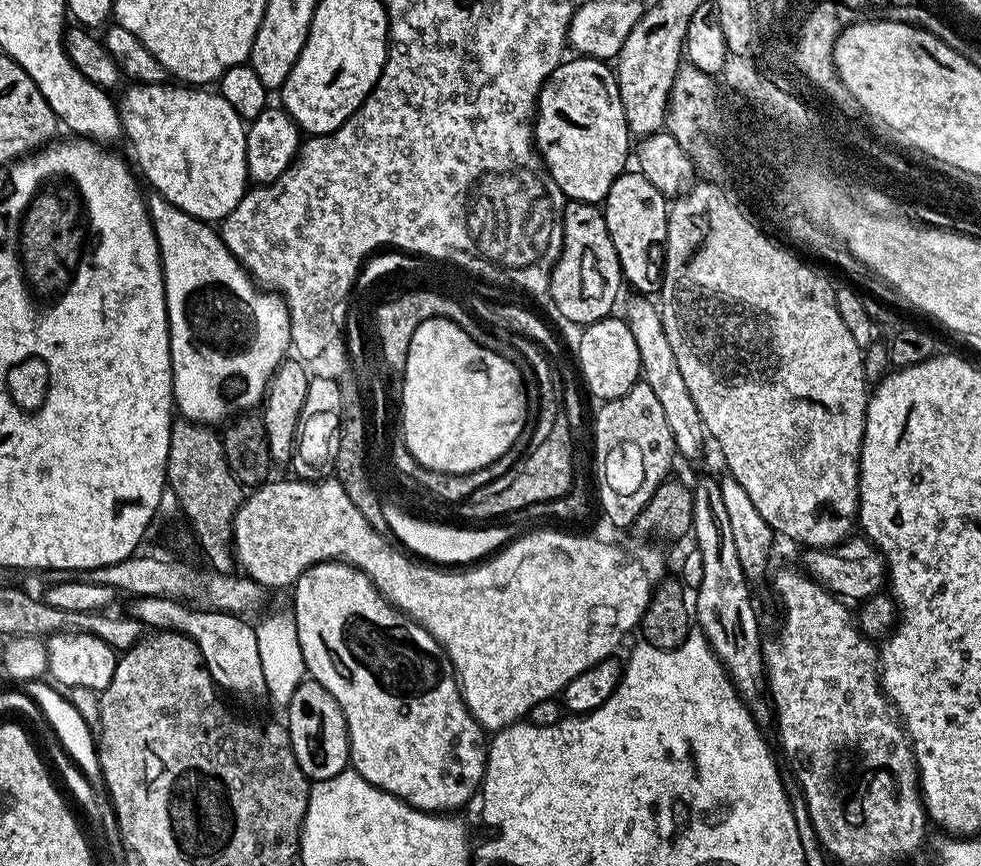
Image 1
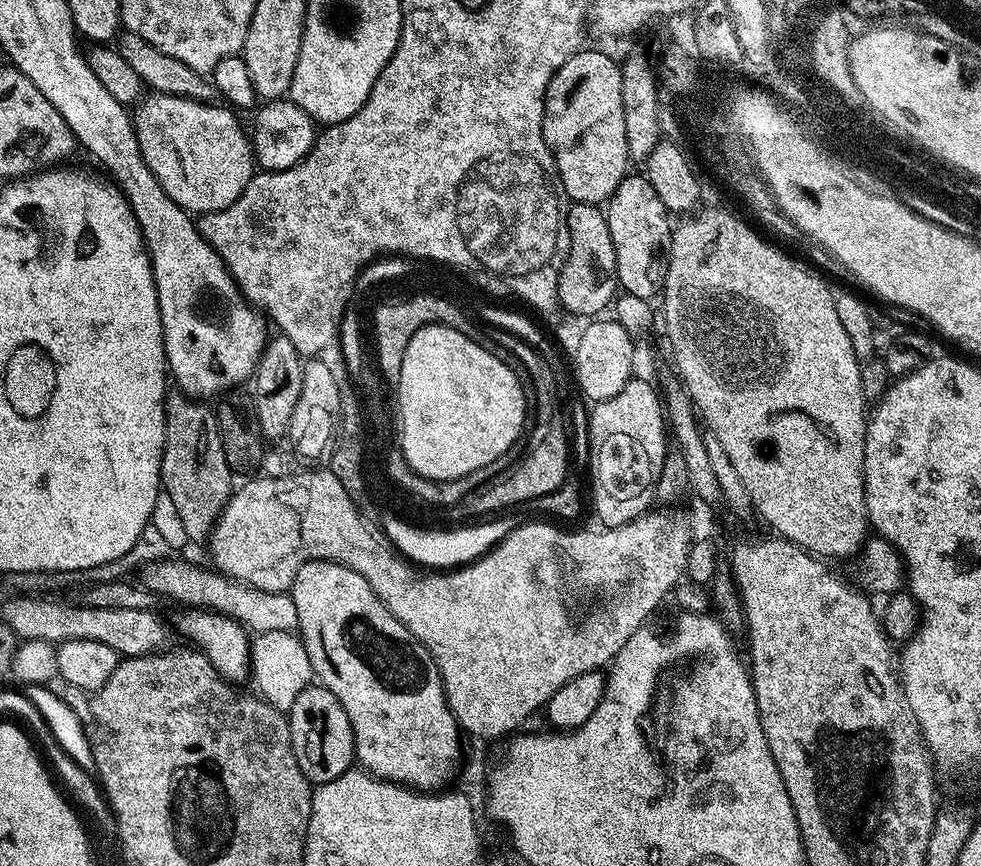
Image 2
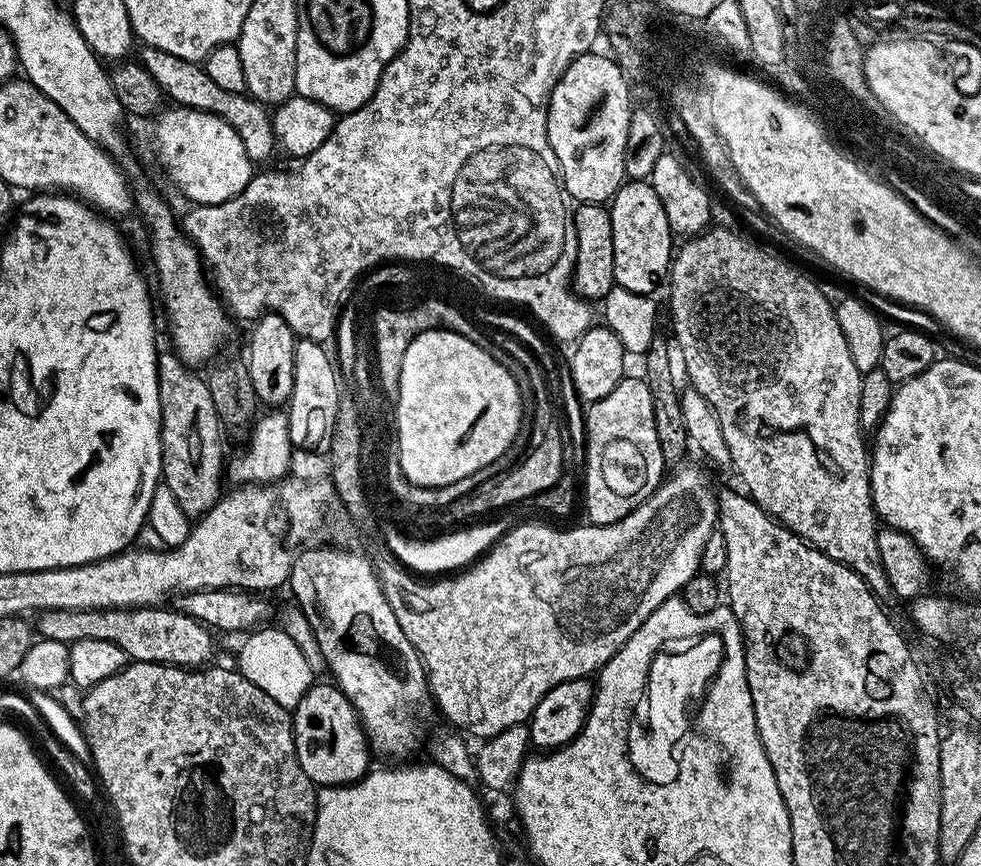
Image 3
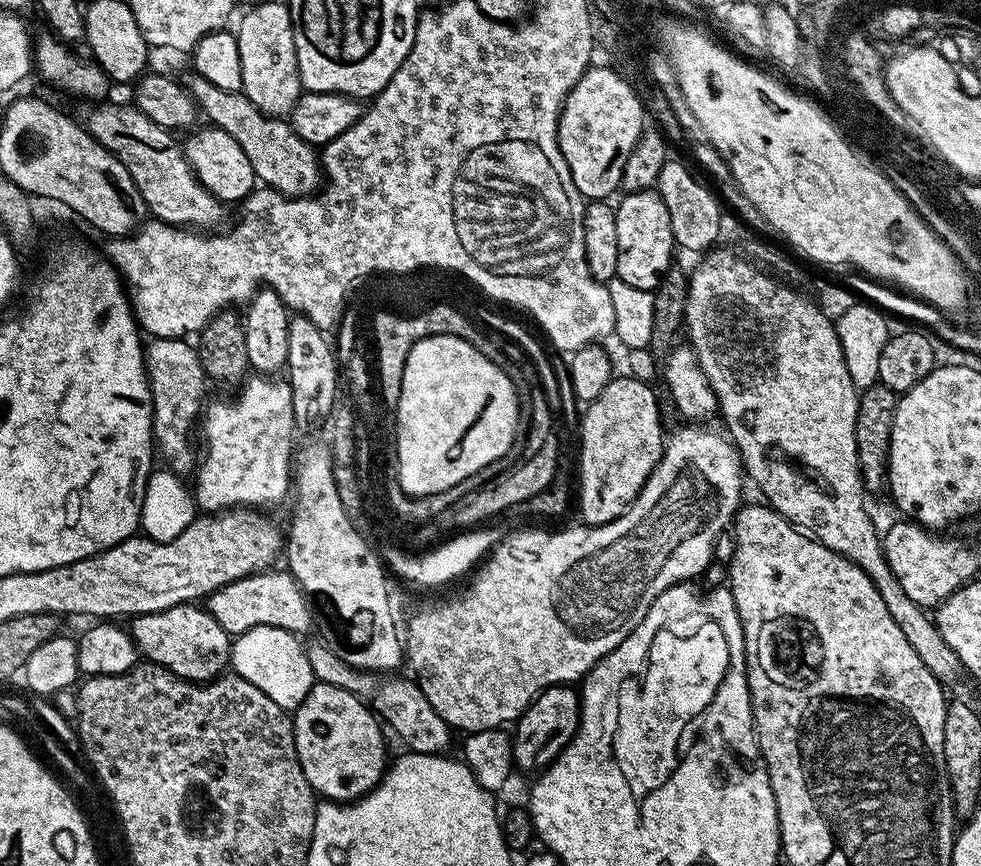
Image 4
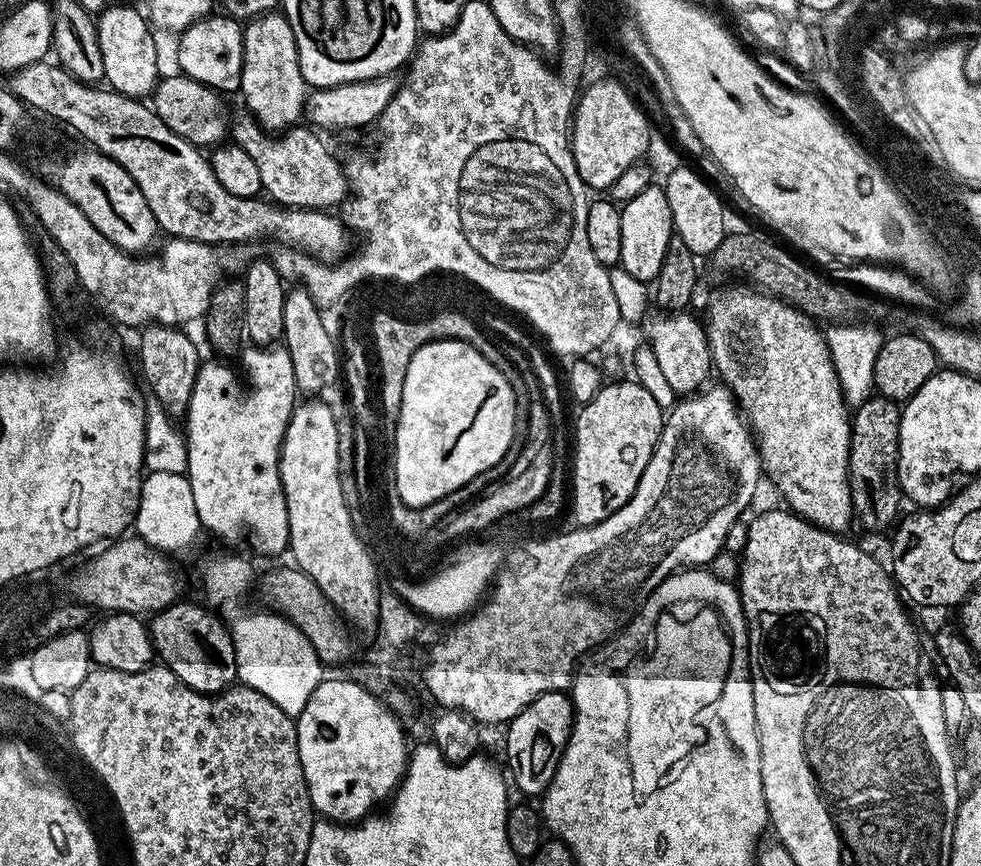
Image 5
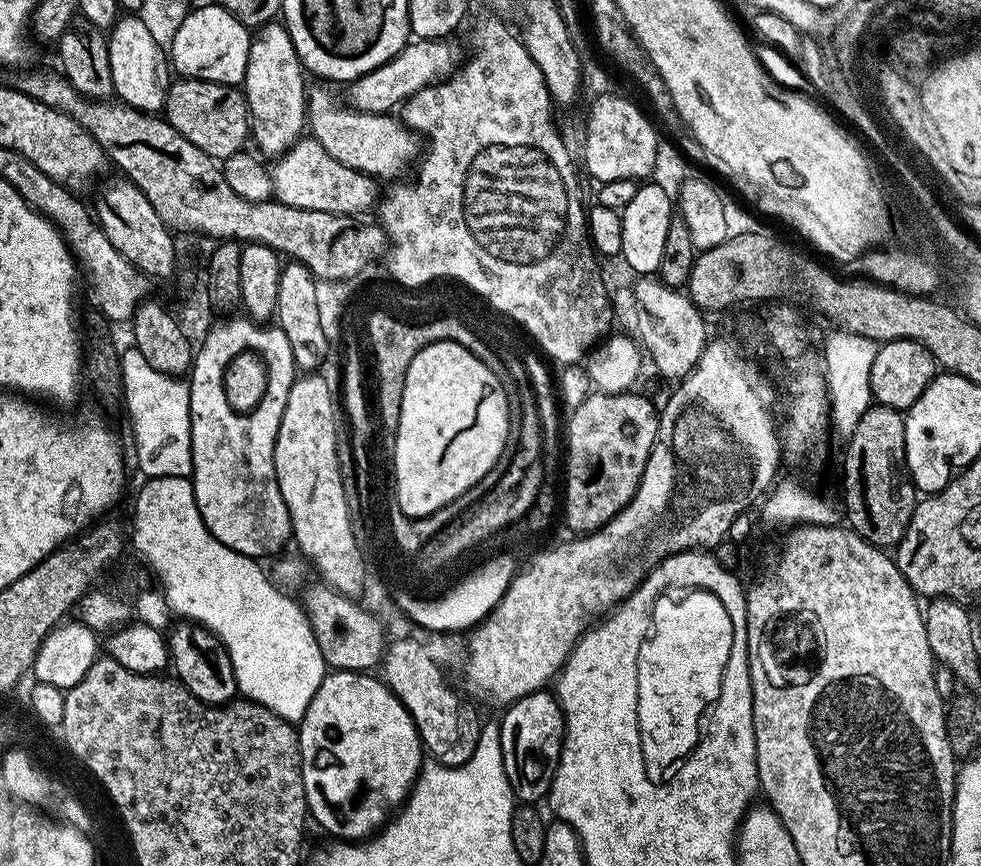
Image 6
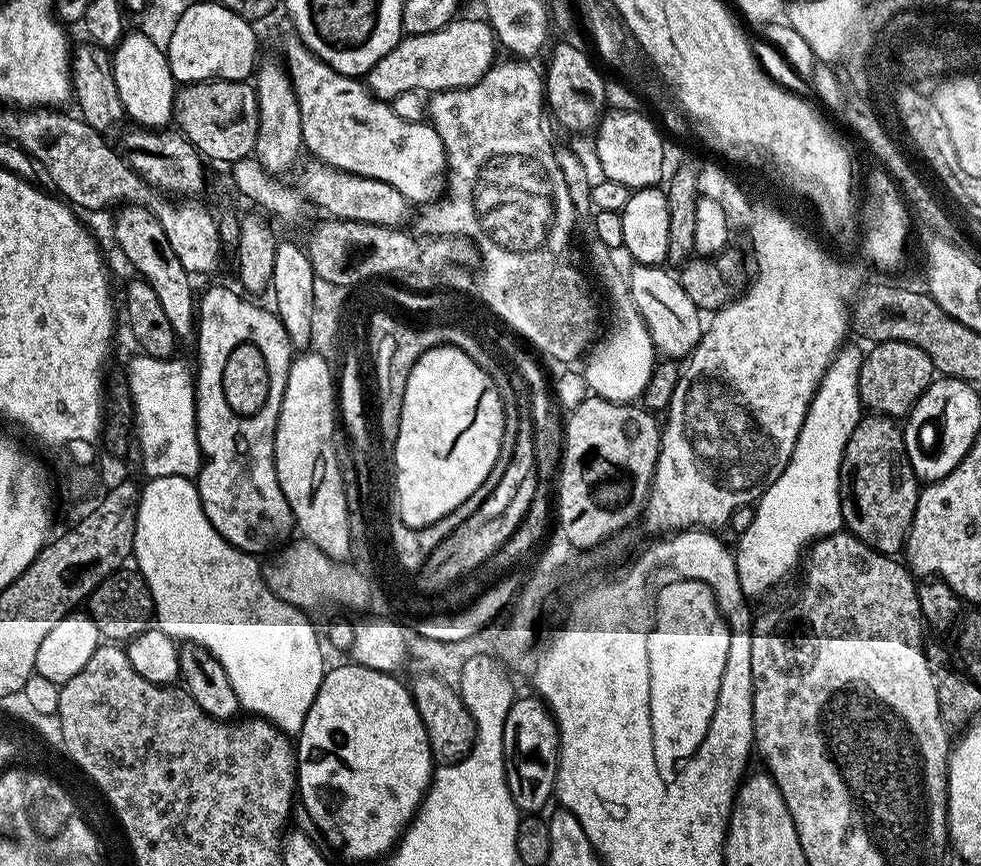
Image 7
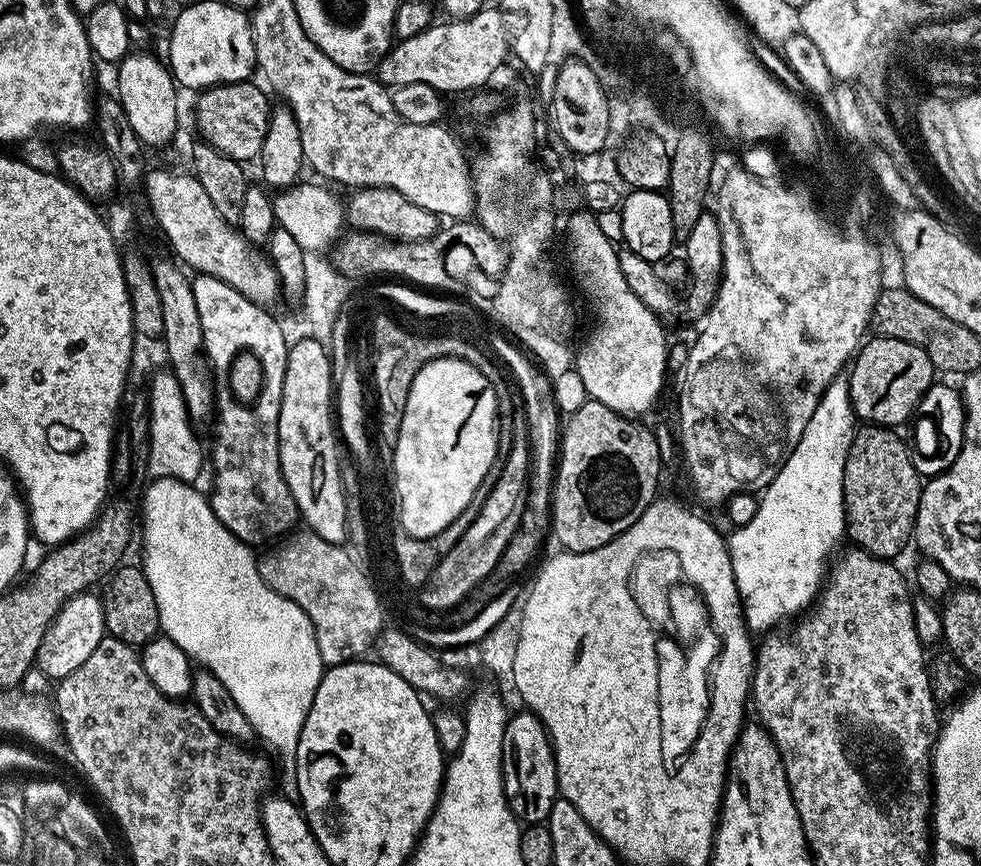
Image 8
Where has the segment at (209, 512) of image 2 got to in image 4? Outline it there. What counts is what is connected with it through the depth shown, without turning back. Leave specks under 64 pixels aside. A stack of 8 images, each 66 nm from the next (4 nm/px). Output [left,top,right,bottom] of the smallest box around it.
[144,339,206,477]

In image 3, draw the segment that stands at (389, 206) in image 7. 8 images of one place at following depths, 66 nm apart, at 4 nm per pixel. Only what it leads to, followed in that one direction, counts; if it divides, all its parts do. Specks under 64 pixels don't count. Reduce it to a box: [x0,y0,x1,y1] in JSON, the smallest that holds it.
[139,46,277,162]

